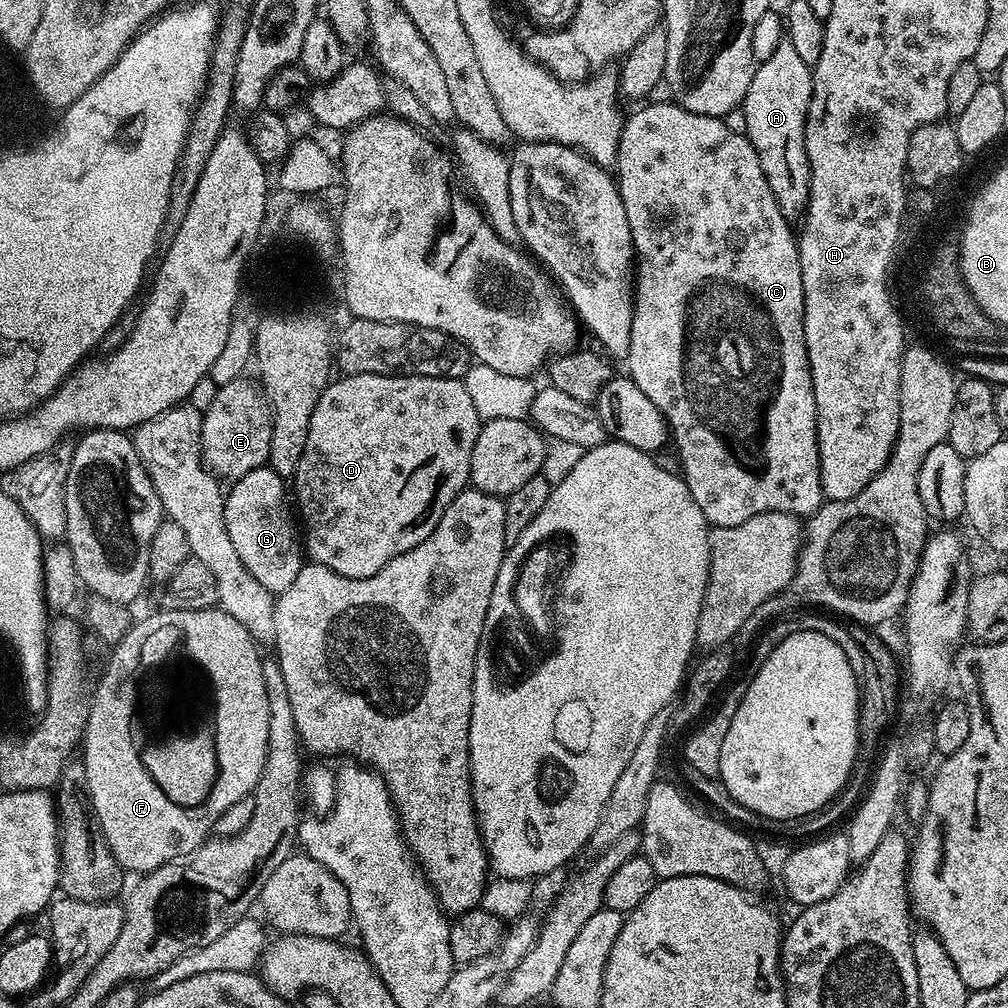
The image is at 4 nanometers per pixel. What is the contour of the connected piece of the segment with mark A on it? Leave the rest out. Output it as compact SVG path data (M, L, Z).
M787 38L780 41L780 45L774 54L770 54L770 58L759 61L756 73L752 75L750 82L750 90L746 90L746 98L744 99L742 110L746 114L746 135L748 141L754 146L754 150L758 154L758 162L762 166L762 174L766 174L766 182L770 186L770 190L774 194L774 198L778 202L778 206L782 210L782 214L790 222L796 222L803 217L804 210L808 206L808 195L810 194L810 162L806 158L806 122L804 115L808 113L808 103L810 102L810 94L812 93L812 68L806 62L802 62L802 58L798 58L798 53L794 51L794 46L790 46Z

